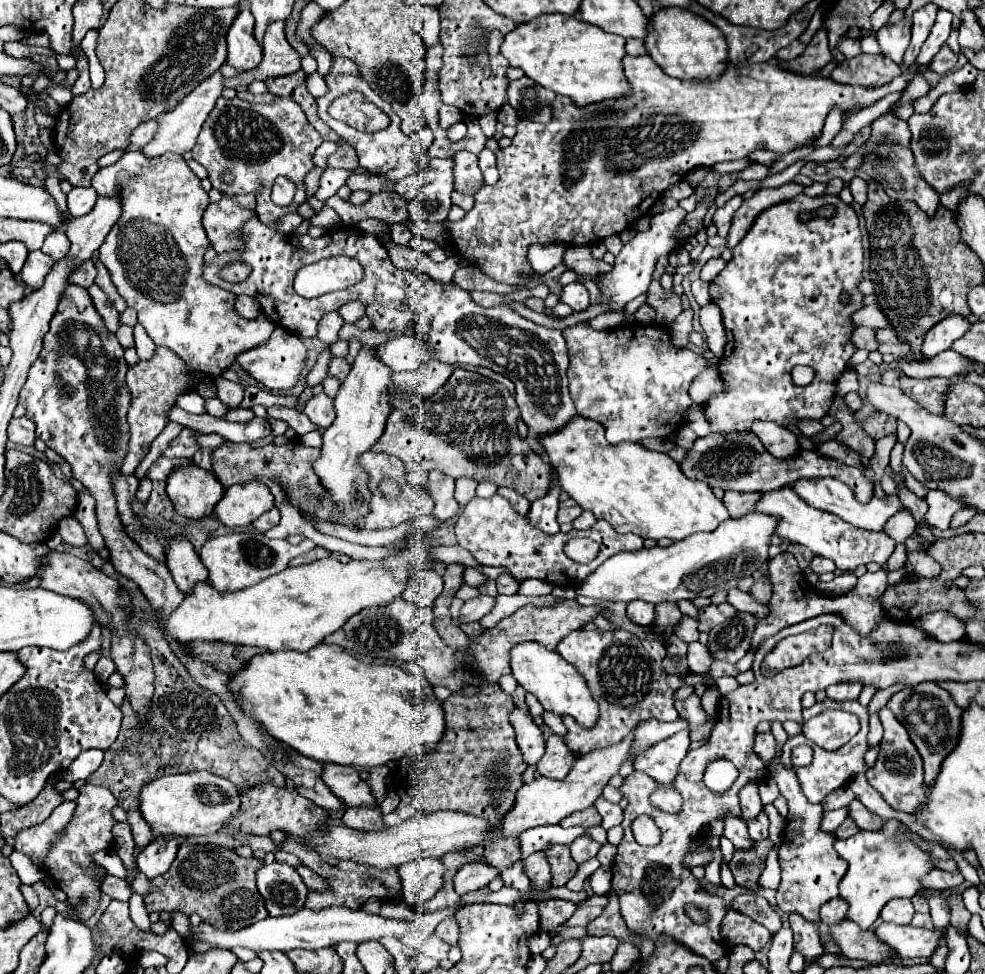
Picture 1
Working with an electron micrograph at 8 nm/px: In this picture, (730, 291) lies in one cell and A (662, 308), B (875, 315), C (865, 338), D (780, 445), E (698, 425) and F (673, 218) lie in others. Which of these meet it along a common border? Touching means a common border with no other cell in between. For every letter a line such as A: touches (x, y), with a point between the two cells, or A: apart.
A: apart
B: touches (851, 316)
C: touches (850, 339)
D: touches (767, 420)
E: touches (707, 418)
F: apart

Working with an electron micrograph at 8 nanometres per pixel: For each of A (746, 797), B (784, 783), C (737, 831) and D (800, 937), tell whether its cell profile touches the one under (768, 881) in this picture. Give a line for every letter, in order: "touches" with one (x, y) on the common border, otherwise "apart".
A: apart
B: touches (781, 870)
C: apart
D: apart

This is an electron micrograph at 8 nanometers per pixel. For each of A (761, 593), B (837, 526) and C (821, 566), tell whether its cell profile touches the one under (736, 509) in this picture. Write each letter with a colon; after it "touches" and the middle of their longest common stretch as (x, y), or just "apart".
A: apart
B: touches (756, 501)
C: apart

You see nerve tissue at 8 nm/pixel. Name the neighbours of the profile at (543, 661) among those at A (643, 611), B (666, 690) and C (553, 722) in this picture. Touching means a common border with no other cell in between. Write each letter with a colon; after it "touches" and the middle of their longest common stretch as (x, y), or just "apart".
A: apart
B: touches (588, 690)
C: touches (553, 712)

